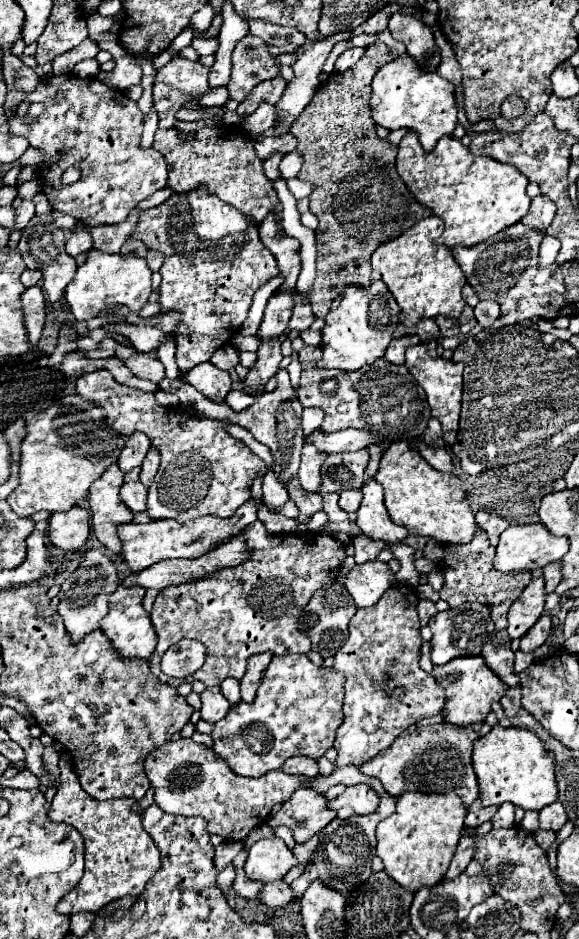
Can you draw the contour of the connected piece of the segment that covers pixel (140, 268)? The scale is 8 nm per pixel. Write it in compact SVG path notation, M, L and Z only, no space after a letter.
M92 248L86 256L88 256L86 262L82 266L78 266L76 276L66 286L66 292L64 292L64 298L66 298L74 318L90 320L90 318L102 314L104 306L108 306L108 304L126 304L130 310L138 312L152 292L152 286L150 286L152 270L148 268L146 260L136 254L126 254L126 256L108 254L108 252L102 252L100 248Z

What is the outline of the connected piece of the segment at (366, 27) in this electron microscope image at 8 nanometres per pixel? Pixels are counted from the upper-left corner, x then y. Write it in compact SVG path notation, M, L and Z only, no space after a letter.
M388 4L382 10L378 10L374 16L370 16L364 24L360 24L360 28L354 28L352 34L378 34L382 30L388 28L388 18L400 10L400 4Z

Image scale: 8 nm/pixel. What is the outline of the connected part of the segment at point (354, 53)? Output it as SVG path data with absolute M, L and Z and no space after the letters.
M348 48L342 56L338 56L338 60L336 60L336 64L334 64L334 72L346 72L348 68L352 68L358 60L360 60L360 56L364 54L364 48Z

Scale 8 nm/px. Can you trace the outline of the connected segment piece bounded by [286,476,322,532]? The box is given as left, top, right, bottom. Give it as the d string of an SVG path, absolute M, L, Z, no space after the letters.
M296 476L286 484L286 490L290 492L290 498L292 498L292 500L296 502L296 506L300 508L298 522L300 522L300 532L304 532L304 530L306 530L304 524L308 522L308 518L310 518L314 512L322 510L322 498L320 498L318 494L314 494L314 492L304 490L304 488L300 486L300 482L298 482Z

